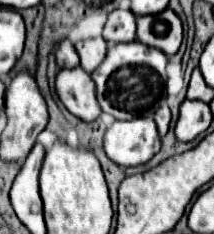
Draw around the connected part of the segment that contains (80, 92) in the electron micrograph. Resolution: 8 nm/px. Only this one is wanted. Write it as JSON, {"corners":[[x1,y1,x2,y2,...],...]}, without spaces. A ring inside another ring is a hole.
{"corners":[[81,68,59,70,55,92,65,108,83,122,93,122,103,114,97,102,95,84,91,76]]}

